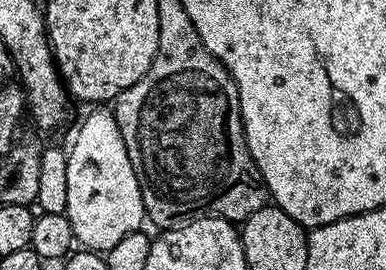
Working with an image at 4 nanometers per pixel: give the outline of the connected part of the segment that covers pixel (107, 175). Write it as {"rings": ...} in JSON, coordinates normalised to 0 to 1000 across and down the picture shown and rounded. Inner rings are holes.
{"rings":[[[236,404],[215,441],[174,559],[174,711],[168,744],[174,811],[194,852],[192,896],[207,919],[275,937],[334,863],[373,837],[370,733],[345,596],[324,552],[313,478],[298,444],[295,407]]]}

